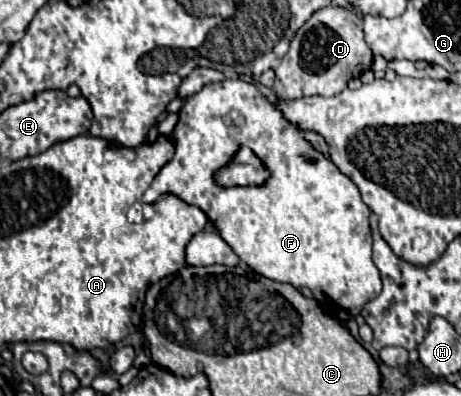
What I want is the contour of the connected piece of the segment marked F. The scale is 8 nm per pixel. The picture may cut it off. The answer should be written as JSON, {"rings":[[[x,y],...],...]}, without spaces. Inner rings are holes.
{"rings":[[[226,79],[206,85],[192,95],[180,109],[180,121],[174,127],[172,141],[176,145],[174,157],[154,177],[150,189],[144,193],[144,203],[152,203],[160,193],[174,193],[190,205],[206,211],[222,239],[236,251],[240,261],[268,279],[290,283],[296,289],[308,287],[314,299],[328,307],[326,311],[342,323],[356,319],[370,299],[382,291],[380,273],[372,263],[372,235],[370,235],[370,209],[360,199],[354,183],[338,171],[338,167],[306,143],[298,127],[286,123],[282,113],[260,95],[260,91],[246,81]],[[240,145],[248,145],[270,169],[270,179],[262,187],[218,187],[214,171],[224,167],[238,151]]]}

